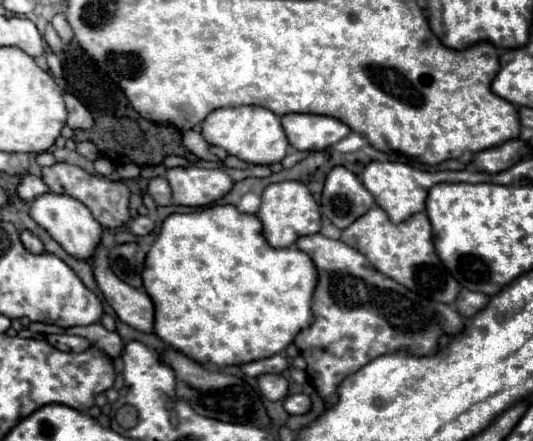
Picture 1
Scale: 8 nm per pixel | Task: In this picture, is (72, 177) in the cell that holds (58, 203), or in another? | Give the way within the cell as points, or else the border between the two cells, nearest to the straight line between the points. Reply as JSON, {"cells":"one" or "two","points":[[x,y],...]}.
{"cells":"two","points":[[49,191],[56,194],[66,194],[66,196],[71,196],[82,202],[104,228]]}

